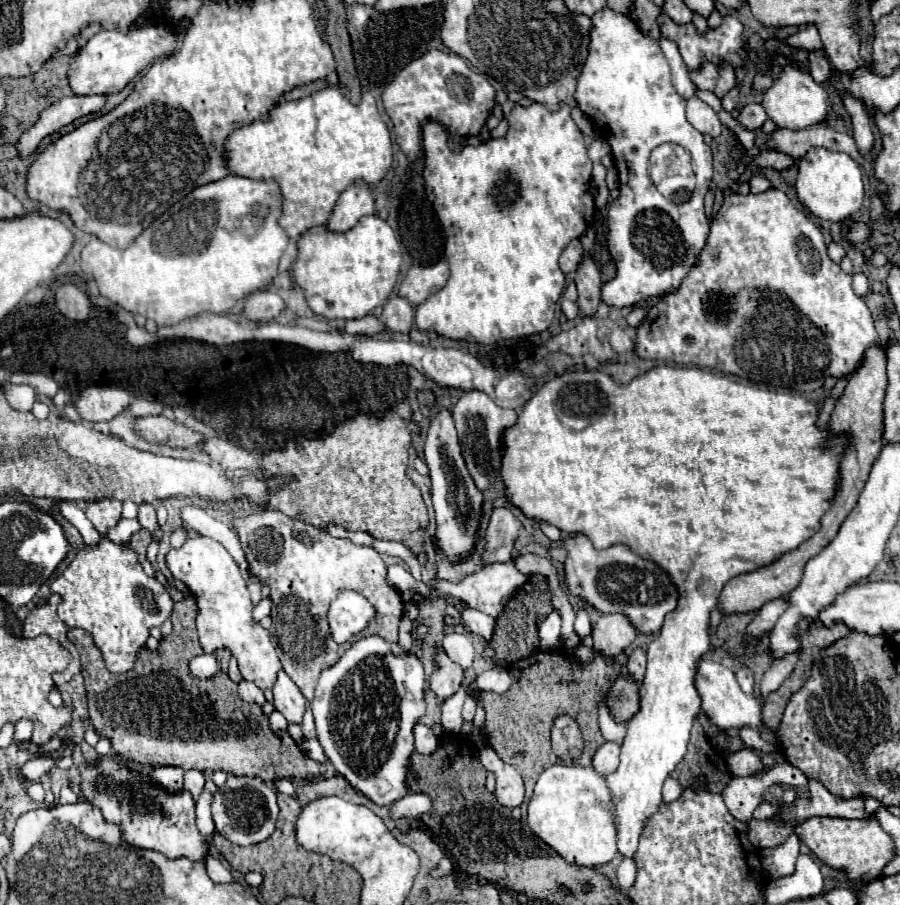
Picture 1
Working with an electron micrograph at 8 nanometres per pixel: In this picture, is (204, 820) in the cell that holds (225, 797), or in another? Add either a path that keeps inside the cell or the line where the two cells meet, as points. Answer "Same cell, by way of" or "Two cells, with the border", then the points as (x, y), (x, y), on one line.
Two cells, with the border (215, 833), (214, 819), (212, 818), (212, 800), (214, 799), (215, 793), (217, 792), (217, 788)

